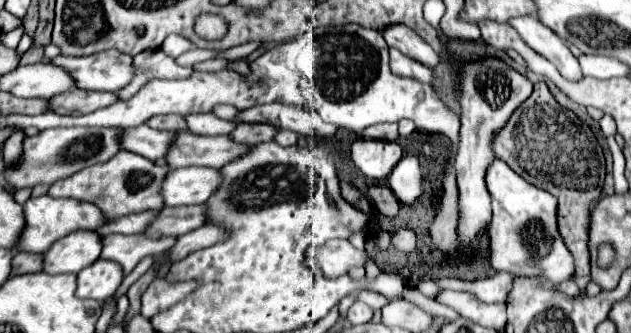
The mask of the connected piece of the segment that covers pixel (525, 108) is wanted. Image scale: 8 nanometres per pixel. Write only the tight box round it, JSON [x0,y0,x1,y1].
[492,80,604,278]

